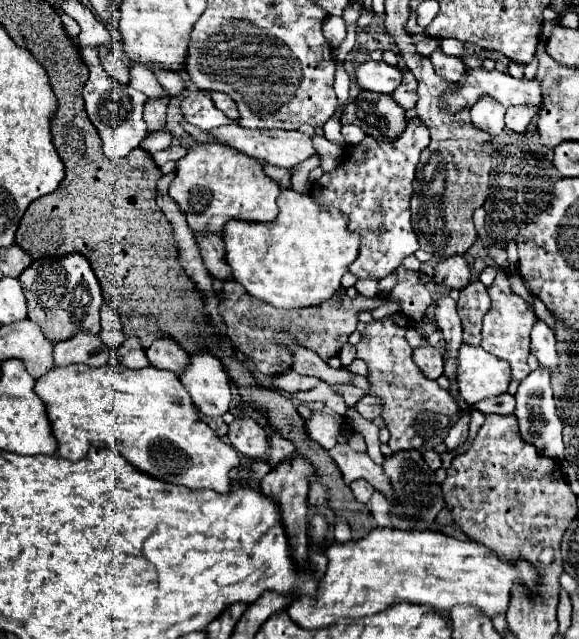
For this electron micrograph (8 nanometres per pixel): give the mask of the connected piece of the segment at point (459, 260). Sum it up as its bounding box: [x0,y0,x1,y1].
[435,256,471,288]

